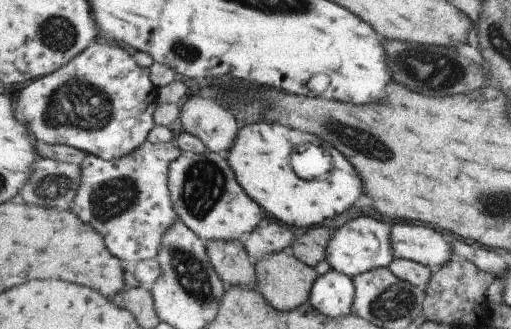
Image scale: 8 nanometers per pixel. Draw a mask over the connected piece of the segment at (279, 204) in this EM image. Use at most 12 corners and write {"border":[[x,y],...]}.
{"border":[[259,122],[228,160],[265,212],[293,229],[365,202],[363,178],[333,144],[323,180],[295,176],[313,134]]}

